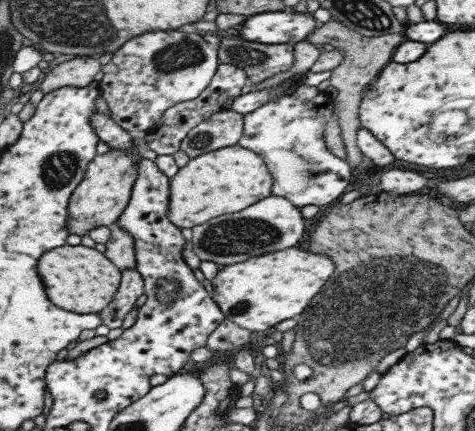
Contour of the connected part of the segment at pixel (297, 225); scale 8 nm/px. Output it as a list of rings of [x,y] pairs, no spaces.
[[[270,194],[240,212],[218,215],[204,224],[194,226],[190,232],[192,254],[198,261],[212,262],[222,268],[296,246],[300,236],[304,234],[304,218],[300,210],[288,200]]]

